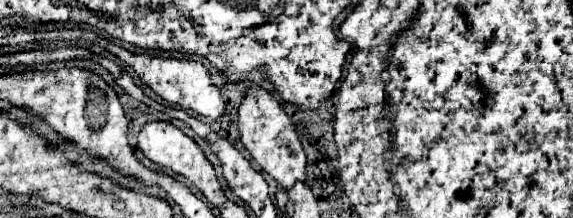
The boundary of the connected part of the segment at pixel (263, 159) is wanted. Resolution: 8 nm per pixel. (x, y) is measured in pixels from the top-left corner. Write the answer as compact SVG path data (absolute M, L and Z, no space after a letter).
M254 82L248 84L246 94L238 106L238 130L244 148L252 154L258 166L268 172L278 184L282 184L284 188L292 188L294 182L306 180L306 154L290 116L268 90L256 86Z

